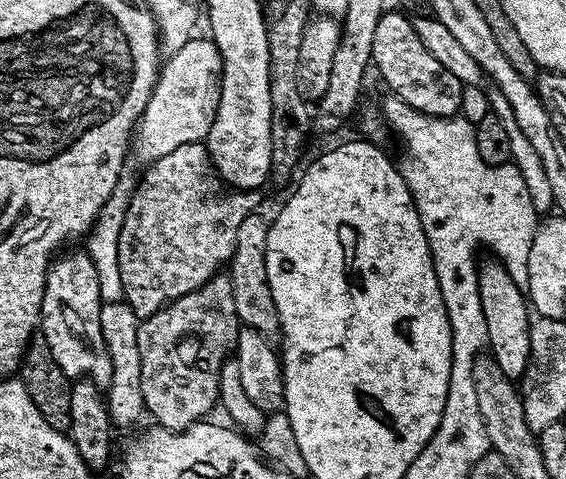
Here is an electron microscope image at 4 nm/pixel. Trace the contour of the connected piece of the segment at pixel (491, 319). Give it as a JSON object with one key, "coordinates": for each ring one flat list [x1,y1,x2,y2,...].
{"coordinates":[[490,262,479,267,477,287,481,309,485,313,485,329,488,331,487,347,490,358,495,359,497,365,501,365,501,373,505,373,515,381,523,376,527,363,531,360,532,316,529,314,529,300,524,288,516,285,502,263]]}

